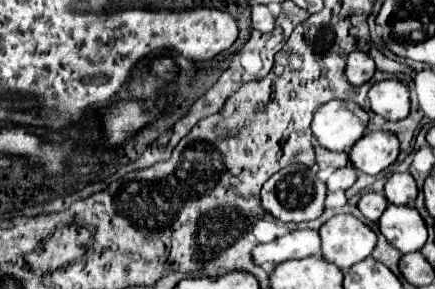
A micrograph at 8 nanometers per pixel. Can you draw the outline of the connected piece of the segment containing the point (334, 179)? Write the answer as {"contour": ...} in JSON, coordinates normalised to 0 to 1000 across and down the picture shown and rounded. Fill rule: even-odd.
{"contour":[[[802,567],[802,574],[793,574],[793,581],[779,581],[779,588],[770,588],[761,609],[756,609],[756,623],[752,623],[752,651],[756,657],[798,657],[802,644],[811,644],[811,630],[821,623],[821,588]]]}

